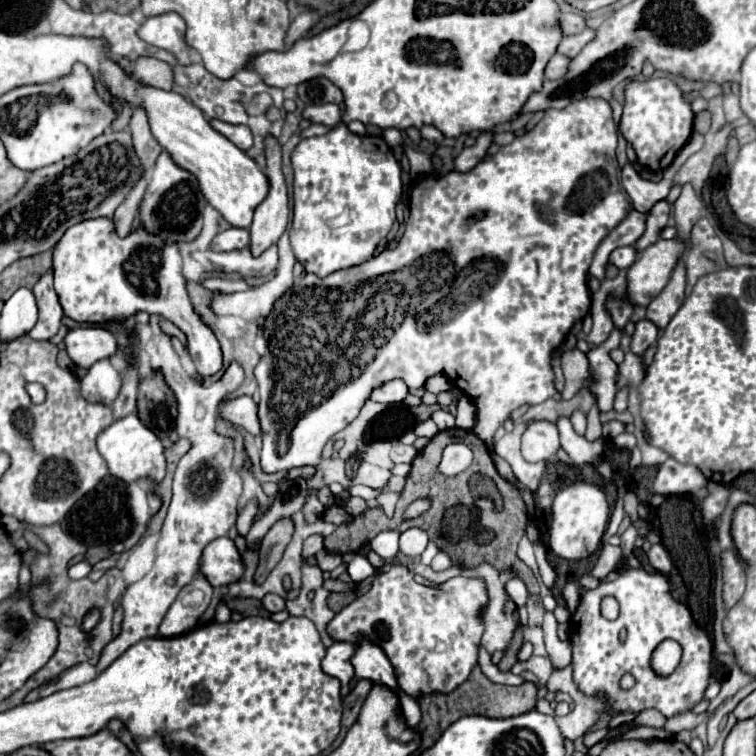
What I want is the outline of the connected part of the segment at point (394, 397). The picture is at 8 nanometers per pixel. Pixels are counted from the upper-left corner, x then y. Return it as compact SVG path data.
M391 380L391 382L383 384L381 388L375 388L371 394L371 400L385 402L385 404L397 404L397 402L405 400L407 392L409 392L409 388L403 380Z

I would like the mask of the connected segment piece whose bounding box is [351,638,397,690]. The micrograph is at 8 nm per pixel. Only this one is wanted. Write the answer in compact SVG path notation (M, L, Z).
M361 638L359 644L355 646L355 654L351 662L355 666L357 678L367 678L373 684L385 684L391 690L397 690L393 666L385 656L383 648L377 648L377 644L369 644L369 640Z

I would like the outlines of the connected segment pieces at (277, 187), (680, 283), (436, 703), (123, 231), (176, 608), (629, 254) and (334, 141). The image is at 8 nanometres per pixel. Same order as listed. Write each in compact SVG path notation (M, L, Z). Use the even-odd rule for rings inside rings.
M265 136L265 158L267 158L267 198L255 208L251 222L251 252L259 256L269 246L277 244L289 222L289 200L287 186L281 172L281 146L275 136Z
M681 256L673 268L669 284L647 306L647 318L655 322L659 328L665 328L673 314L677 312L677 308L683 304L685 300L683 292L685 292L685 260Z
M473 668L471 676L453 692L449 694L431 692L431 694L425 694L423 698L419 696L417 702L423 714L419 730L423 734L423 748L425 748L425 746L431 746L441 736L441 732L445 732L445 728L449 728L449 724L453 724L461 716L475 714L475 716L487 716L487 718L511 718L511 716L519 716L533 710L537 704L537 684L525 682L521 686L503 686L503 684L491 682L479 668Z
M143 172L141 180L137 180L137 184L133 186L133 192L129 192L129 196L119 204L119 208L117 208L115 216L113 216L117 236L127 236L133 230L137 206L139 206L141 198L143 198L145 188L147 188L147 180L145 180L145 172Z
M197 572L197 576L185 588L181 588L177 600L171 604L169 612L165 614L159 626L159 636L171 638L195 628L201 614L211 602L211 594L213 586L205 580L201 572Z
M623 246L613 250L611 254L611 264L615 264L617 268L629 268L637 258L637 250L633 246Z
M339 122L323 136L303 138L291 154L293 172L295 172L295 204L293 204L293 222L291 222L291 246L295 258L303 264L305 272L317 276L327 276L331 272L351 268L369 260L377 244L389 234L395 218L395 208L403 194L401 164L393 156L391 146L383 136L357 136L345 122Z

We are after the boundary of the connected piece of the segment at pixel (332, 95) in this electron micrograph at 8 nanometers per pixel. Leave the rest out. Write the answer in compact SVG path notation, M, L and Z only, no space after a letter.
M323 76L299 84L297 94L305 104L325 104L325 102L341 104L343 102L343 92Z

